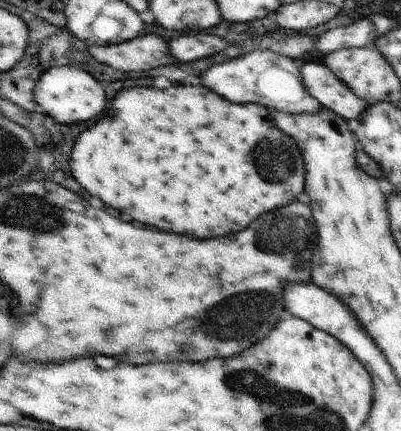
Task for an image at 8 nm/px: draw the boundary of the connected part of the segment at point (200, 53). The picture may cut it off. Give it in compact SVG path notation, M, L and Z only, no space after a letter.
M186 34L169 44L171 55L180 62L194 62L224 52L230 44L210 34Z

